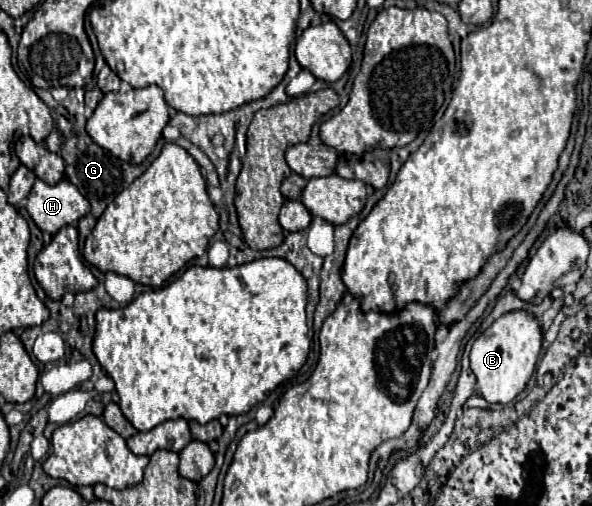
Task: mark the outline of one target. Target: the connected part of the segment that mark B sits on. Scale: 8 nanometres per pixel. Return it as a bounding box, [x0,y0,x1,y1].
[469,312,541,404]

